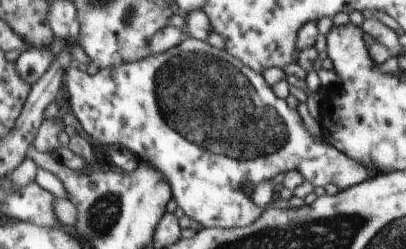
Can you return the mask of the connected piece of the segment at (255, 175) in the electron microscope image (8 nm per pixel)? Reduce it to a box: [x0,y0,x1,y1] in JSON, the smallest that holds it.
[65,37,377,228]

